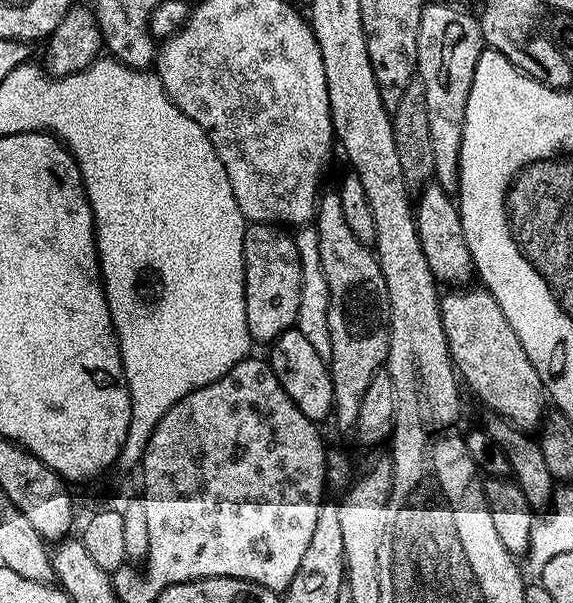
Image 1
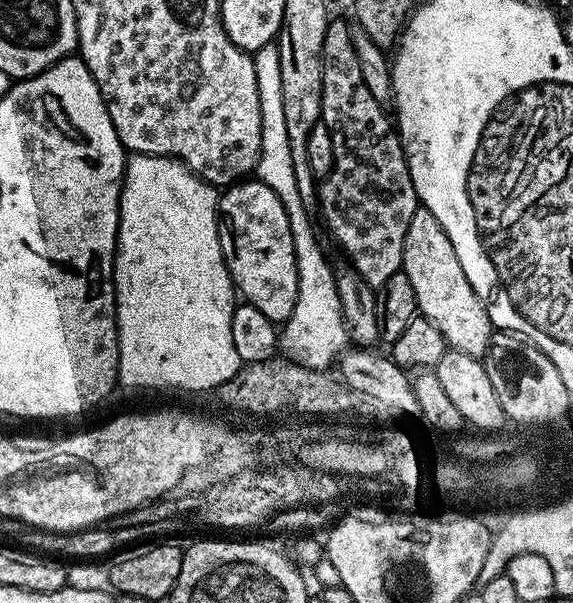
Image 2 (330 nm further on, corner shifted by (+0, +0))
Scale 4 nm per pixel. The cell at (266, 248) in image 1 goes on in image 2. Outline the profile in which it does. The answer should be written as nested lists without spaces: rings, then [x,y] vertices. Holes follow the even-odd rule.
[[[241,179],[223,189],[218,200],[218,223],[222,254],[237,293],[247,303],[262,310],[266,318],[274,322],[288,320],[294,310],[294,302],[298,298],[298,270],[294,254],[294,238],[290,234],[290,218],[286,218],[286,210],[282,202],[278,202],[278,194],[274,194],[274,190],[270,190],[270,186],[266,186],[261,180]]]

